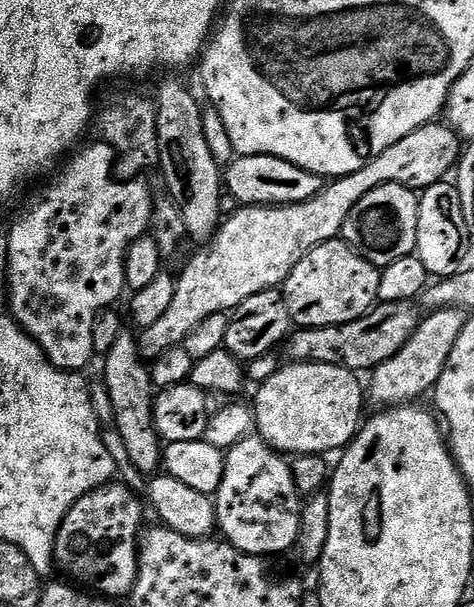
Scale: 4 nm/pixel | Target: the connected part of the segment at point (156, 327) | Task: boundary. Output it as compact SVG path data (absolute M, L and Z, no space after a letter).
M385 145L379 153L352 174L325 185L315 198L306 202L287 206L241 205L236 208L240 210L234 211L228 219L225 217L210 241L199 247L200 251L185 264L180 276L178 274L176 290L162 316L139 331L138 343L143 357L151 360L170 347L181 345L190 331L211 314L229 312L247 297L279 287L305 247L335 239L349 206L370 188L404 178L404 170L408 170L408 150L392 150Z

